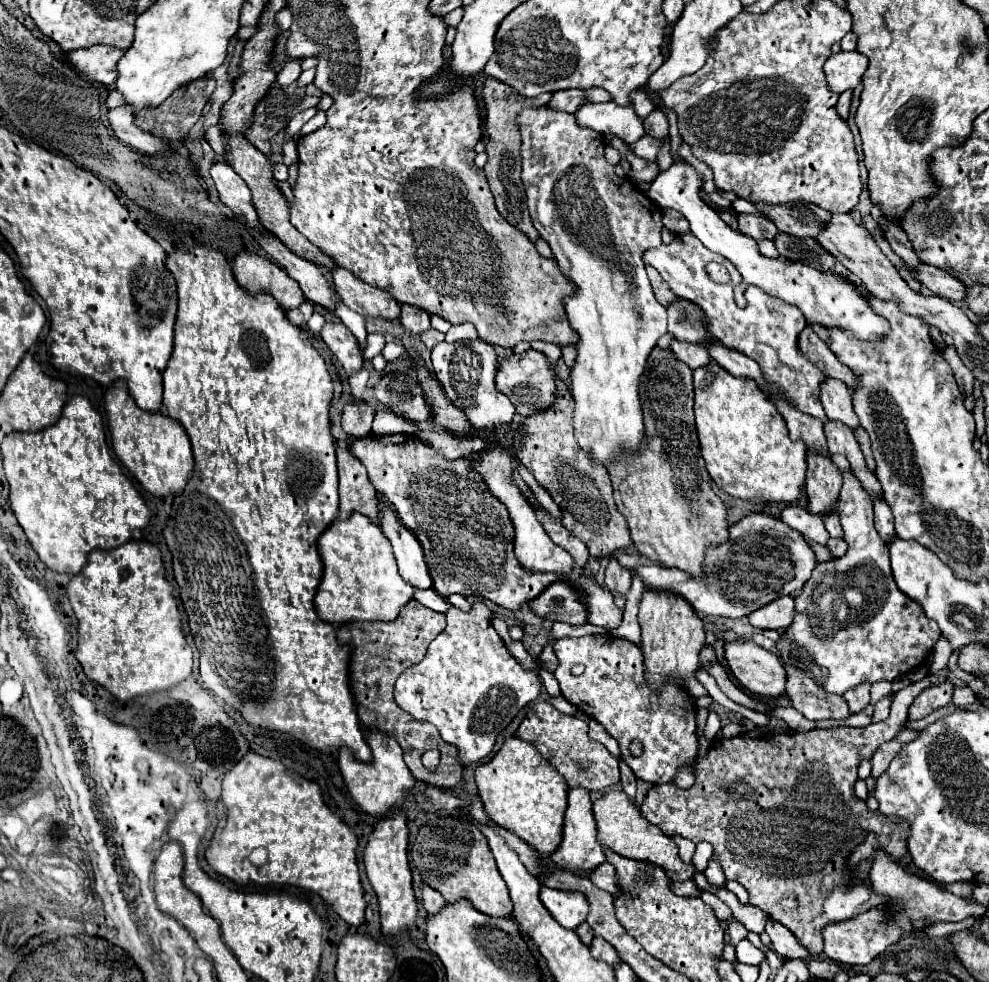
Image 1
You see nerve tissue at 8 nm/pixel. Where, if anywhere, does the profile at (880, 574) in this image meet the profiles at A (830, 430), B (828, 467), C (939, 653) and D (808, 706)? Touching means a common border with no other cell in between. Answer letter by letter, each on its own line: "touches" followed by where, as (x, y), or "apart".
A: touches (859, 482)
B: touches (840, 489)
C: touches (933, 646)
D: touches (828, 692)

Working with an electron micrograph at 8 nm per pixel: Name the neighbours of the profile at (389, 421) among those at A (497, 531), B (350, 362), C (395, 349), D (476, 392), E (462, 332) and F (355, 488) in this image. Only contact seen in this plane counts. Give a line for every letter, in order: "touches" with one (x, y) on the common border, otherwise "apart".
A: touches (392, 433)
B: apart
C: apart
D: apart
E: apart
F: apart

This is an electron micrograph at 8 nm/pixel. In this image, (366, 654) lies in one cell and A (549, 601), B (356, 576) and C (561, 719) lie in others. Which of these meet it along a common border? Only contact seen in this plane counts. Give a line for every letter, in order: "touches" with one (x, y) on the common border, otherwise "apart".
A: apart
B: touches (376, 620)
C: apart

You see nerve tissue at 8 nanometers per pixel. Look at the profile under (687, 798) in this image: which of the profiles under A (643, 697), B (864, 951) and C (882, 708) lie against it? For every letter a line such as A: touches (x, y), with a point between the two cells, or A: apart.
A: touches (662, 783)
B: touches (843, 920)
C: touches (886, 718)

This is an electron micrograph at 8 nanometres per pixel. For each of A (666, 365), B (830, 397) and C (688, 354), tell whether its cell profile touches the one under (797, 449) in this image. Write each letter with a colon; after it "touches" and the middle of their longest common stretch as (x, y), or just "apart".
A: touches (699, 446)
B: apart
C: touches (703, 366)

